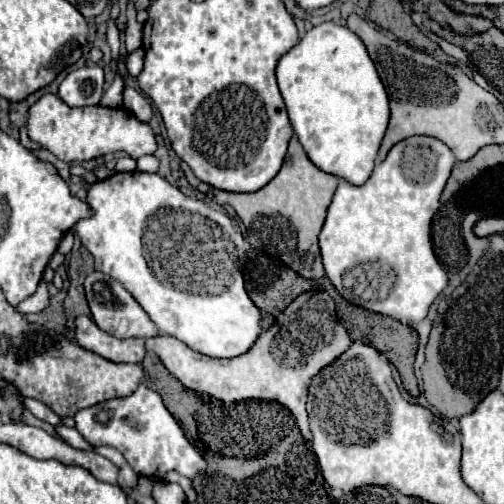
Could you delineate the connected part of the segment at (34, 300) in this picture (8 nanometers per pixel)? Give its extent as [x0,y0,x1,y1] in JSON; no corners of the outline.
[16,280,48,314]

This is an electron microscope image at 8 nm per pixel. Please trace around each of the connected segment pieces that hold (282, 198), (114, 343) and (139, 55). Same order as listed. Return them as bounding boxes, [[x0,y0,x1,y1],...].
[[180,136,340,278],[74,314,146,364],[126,48,144,74]]

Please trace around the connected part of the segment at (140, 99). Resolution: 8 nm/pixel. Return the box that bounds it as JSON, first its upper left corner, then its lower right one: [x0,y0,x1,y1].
[124,86,152,122]

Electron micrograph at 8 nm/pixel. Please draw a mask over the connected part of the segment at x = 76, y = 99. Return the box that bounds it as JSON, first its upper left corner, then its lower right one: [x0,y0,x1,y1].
[58,66,104,106]

